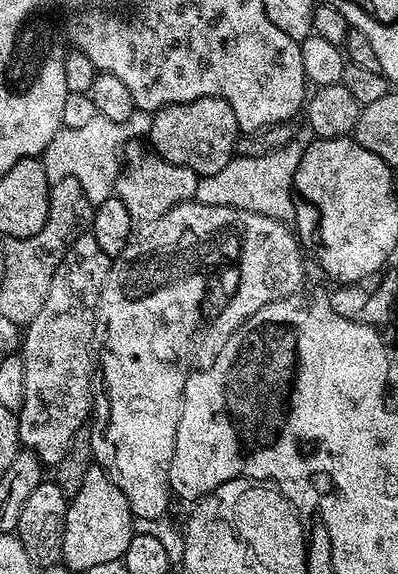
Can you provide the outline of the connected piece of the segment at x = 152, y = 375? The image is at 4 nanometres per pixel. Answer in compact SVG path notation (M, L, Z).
M187 201L181 203L179 207L173 207L167 215L158 220L154 231L147 239L131 242L129 247L123 249L121 255L117 256L111 262L110 272L106 278L105 285L102 286L102 296L98 298L97 309L97 325L95 327L95 336L98 342L96 351L96 363L100 381L104 383L104 399L106 401L106 412L103 413L102 419L95 418L92 423L91 433L91 453L92 459L97 466L109 475L110 480L117 485L124 493L124 497L128 497L130 502L130 514L135 520L142 519L158 519L170 507L170 499L172 500L172 492L170 489L170 462L174 456L174 442L178 433L178 422L182 416L182 398L178 391L178 384L181 382L179 376L180 371L175 365L174 353L174 333L178 333L178 327L188 327L190 325L190 317L196 313L196 324L201 327L204 332L204 313L224 313L218 319L220 331L222 335L230 335L236 329L240 329L240 325L244 325L244 321L248 321L248 317L252 317L254 313L259 311L264 305L273 303L275 299L284 299L295 294L294 291L302 283L302 251L298 248L298 239L289 231L287 224L280 219L273 219L267 215L260 213L252 213L251 211L242 211L239 207L217 207L216 205L204 205L197 201Z

